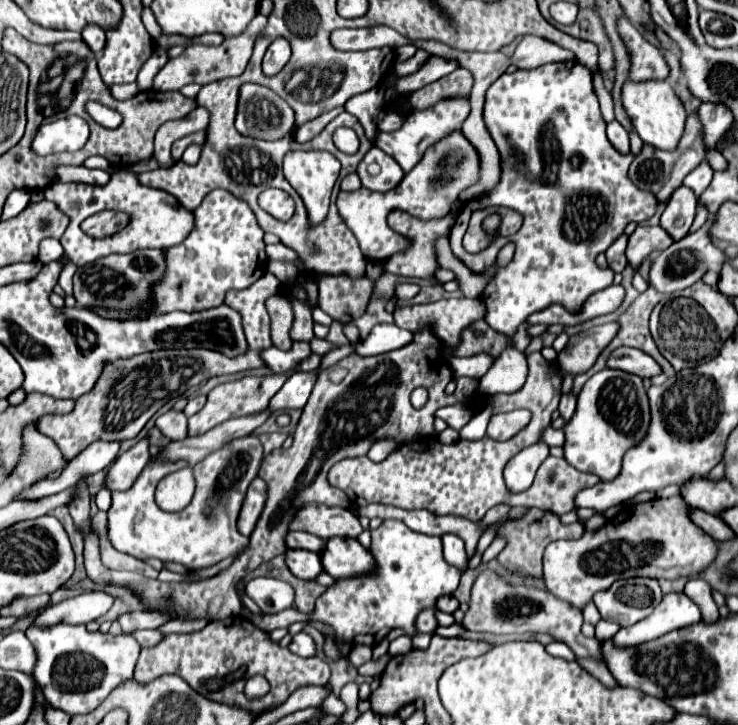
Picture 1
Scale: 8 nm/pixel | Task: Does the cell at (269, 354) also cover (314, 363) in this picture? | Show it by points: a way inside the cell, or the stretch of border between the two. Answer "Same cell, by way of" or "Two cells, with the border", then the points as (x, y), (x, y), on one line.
Two cells, with the border (291, 372), (292, 369), (295, 369), (300, 364), (300, 361), (303, 361), (304, 359), (306, 359), (306, 357), (309, 357), (311, 355), (311, 352)

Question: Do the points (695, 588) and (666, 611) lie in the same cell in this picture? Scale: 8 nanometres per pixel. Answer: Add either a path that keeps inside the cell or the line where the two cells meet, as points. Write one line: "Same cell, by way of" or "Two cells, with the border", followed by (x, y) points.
Two cells, with the border (680, 590), (698, 605), (698, 609), (700, 609), (702, 614), (702, 620)

